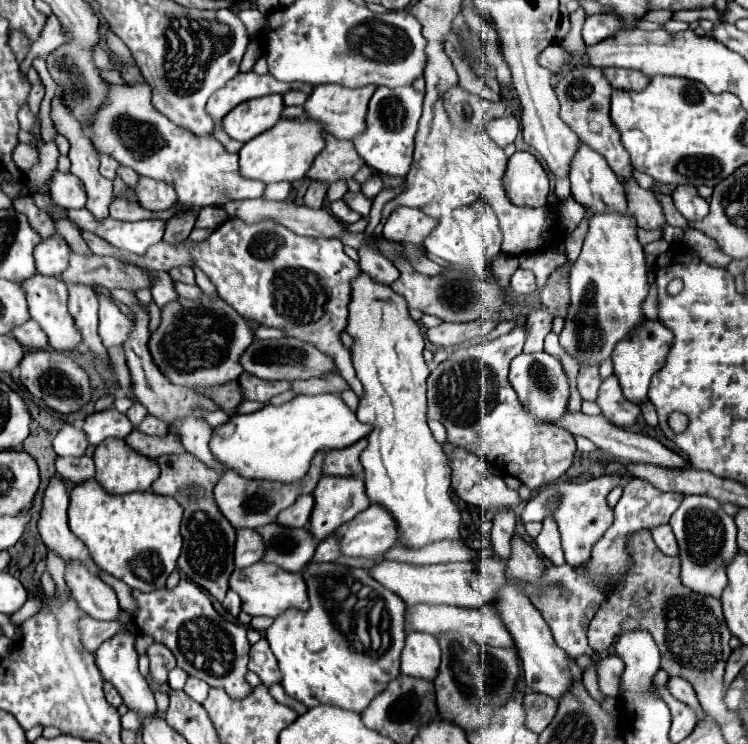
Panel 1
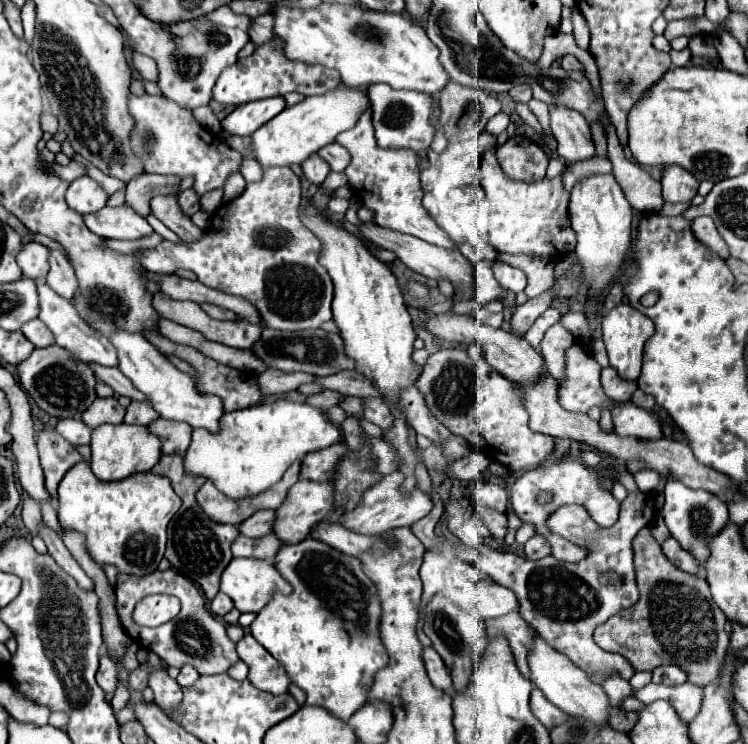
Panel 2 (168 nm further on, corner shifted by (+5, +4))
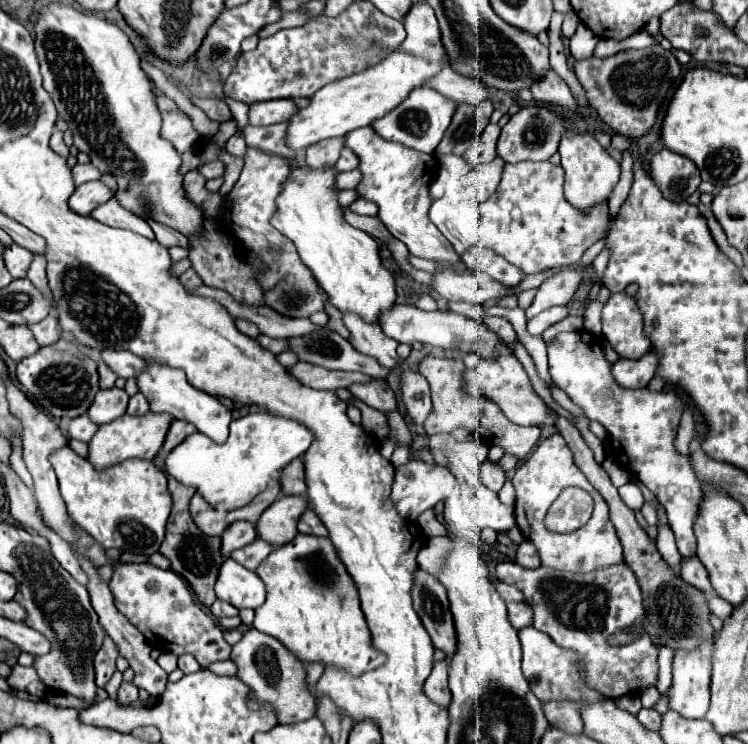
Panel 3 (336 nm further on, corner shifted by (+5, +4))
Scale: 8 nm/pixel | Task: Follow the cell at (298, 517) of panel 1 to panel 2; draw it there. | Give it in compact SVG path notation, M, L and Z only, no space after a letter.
M275 510L255 512L251 518L247 518L247 520L239 526L239 532L245 534L245 536L251 536L251 538L261 538L261 536L273 534L275 516L277 516Z

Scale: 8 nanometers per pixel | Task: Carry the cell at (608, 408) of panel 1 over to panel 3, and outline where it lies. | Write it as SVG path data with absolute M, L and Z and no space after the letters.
M649 350L639 360L617 360L613 364L613 376L625 388L641 388L647 386L649 380L655 376L657 364L659 354L655 350Z

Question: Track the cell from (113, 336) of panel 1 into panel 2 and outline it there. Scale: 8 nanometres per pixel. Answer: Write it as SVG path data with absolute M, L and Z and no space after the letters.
M115 330L115 334L111 334L109 340L117 348L119 370L135 384L135 388L139 388L145 396L149 396L149 400L153 402L153 408L163 418L181 420L193 428L209 428L211 432L215 432L219 428L219 418L223 416L221 400L213 394L197 392L191 376L183 374L169 360L165 360L159 354L159 350L143 338L143 334L131 334L127 330Z

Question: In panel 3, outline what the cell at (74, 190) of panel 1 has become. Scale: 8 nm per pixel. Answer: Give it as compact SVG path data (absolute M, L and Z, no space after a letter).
M93 180L93 182L85 182L85 184L77 186L73 196L69 198L69 206L77 214L89 216L91 210L95 210L99 204L105 204L111 198L113 198L111 188L107 188L101 180Z

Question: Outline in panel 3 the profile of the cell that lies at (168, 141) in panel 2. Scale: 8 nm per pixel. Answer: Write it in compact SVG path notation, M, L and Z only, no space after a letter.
M163 112L161 134L175 146L177 152L197 148L199 138L201 138L199 132L193 128L189 116L175 114L175 112Z

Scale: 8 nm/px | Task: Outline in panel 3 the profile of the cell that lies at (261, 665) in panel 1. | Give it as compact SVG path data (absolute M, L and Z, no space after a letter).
M249 628L243 638L233 644L231 660L237 664L237 678L251 690L247 698L247 706L251 710L259 710L267 704L273 708L279 724L303 722L315 716L315 698L307 686L305 664L293 656L279 640Z

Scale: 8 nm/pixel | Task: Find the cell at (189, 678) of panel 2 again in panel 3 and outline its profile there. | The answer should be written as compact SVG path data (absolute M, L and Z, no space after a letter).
M183 654L183 656L179 656L179 668L181 668L185 674L191 674L191 672L201 670L199 662L197 662L191 654Z

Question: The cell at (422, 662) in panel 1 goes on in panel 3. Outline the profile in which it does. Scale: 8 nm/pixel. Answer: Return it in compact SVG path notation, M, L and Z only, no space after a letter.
M435 662L431 676L423 684L423 692L439 706L447 708L451 704L451 692L447 688L447 662Z

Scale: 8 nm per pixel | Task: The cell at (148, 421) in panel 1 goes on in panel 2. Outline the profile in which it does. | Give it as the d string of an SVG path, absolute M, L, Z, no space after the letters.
M131 402L131 406L127 408L125 422L137 424L137 426L147 426L147 424L151 424L151 422L157 420L157 418L159 418L159 414L157 414L149 404L143 404L143 402Z

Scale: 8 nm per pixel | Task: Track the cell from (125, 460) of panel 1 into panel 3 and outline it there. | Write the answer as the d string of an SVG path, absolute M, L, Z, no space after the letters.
M147 412L147 416L127 416L125 414L109 424L101 424L89 442L89 460L95 464L95 468L115 466L127 458L153 460L153 456L163 446L163 440L165 440L167 428L171 426L171 420L173 420L173 416Z

